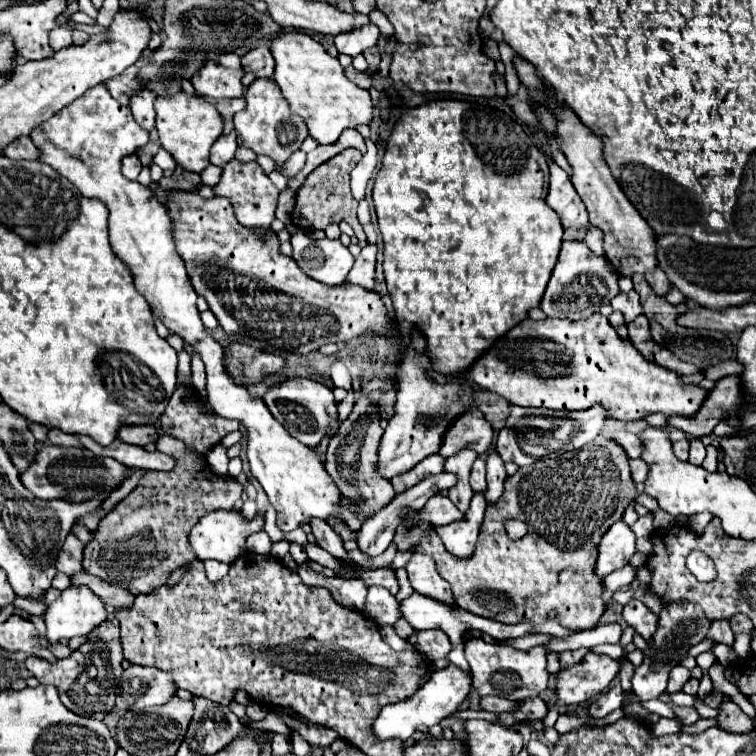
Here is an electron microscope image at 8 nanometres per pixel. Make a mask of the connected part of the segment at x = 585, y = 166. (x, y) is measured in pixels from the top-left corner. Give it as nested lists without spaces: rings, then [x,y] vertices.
[[[561,104],[555,110],[555,114],[559,118],[559,128],[557,128],[559,140],[557,140],[557,144],[563,150],[563,154],[567,156],[569,164],[573,166],[573,178],[571,178],[571,182],[573,182],[577,194],[581,196],[581,200],[587,206],[589,222],[593,226],[597,226],[599,230],[603,230],[603,234],[605,234],[605,238],[603,238],[605,258],[623,276],[643,274],[647,278],[647,282],[651,284],[651,288],[659,296],[665,296],[667,290],[671,288],[671,284],[669,284],[667,276],[663,276],[663,270],[657,264],[657,256],[655,256],[655,232],[639,216],[639,212],[627,200],[627,196],[623,196],[623,190],[619,188],[619,184],[615,182],[615,178],[611,176],[611,172],[609,172],[609,168],[607,168],[605,160],[603,160],[603,154],[601,154],[599,138],[591,130],[587,130],[587,126],[583,126],[581,120],[565,104]]]

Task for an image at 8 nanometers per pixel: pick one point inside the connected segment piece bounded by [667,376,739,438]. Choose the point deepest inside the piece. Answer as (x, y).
(724, 397)

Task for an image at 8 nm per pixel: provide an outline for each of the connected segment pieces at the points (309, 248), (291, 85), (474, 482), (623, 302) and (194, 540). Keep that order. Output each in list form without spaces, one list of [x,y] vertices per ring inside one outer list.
[[[287,224],[287,228],[291,232],[293,260],[307,276],[327,286],[345,282],[355,258],[339,240],[311,240],[293,224]]]
[[[279,32],[271,38],[269,48],[275,58],[273,78],[283,98],[289,102],[291,112],[303,118],[309,136],[319,144],[333,144],[345,128],[371,122],[373,104],[369,92],[347,80],[339,60],[329,56],[315,38],[303,32]]]
[[[477,456],[477,460],[473,462],[473,468],[471,468],[471,488],[475,492],[481,492],[485,490],[485,460],[481,456]]]
[[[635,290],[627,292],[627,294],[617,294],[613,300],[611,300],[611,306],[613,310],[619,310],[623,312],[625,316],[625,322],[633,322],[639,314],[641,314],[641,306],[639,306],[639,294]]]
[[[219,510],[219,512],[211,512],[207,516],[203,516],[191,530],[189,534],[189,548],[195,552],[197,560],[205,562],[209,558],[219,560],[219,562],[227,562],[231,564],[231,560],[235,560],[235,556],[239,556],[241,552],[245,552],[245,540],[251,532],[259,532],[263,528],[263,516],[255,516],[251,522],[245,522],[241,518],[241,514],[237,510]]]

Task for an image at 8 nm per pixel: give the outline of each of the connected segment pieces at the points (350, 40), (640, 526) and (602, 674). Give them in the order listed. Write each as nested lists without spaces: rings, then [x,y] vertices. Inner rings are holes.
[[[367,24],[367,28],[359,28],[359,30],[351,30],[345,32],[343,36],[335,36],[335,48],[341,54],[349,54],[349,56],[357,56],[363,50],[371,48],[373,44],[377,44],[379,38],[379,28],[375,24]]]
[[[647,514],[647,516],[641,516],[633,526],[631,530],[635,532],[637,538],[643,538],[643,536],[649,536],[653,532],[653,516]]]
[[[595,652],[585,654],[581,662],[557,672],[557,704],[563,706],[587,702],[595,694],[601,694],[617,672],[619,660]]]

